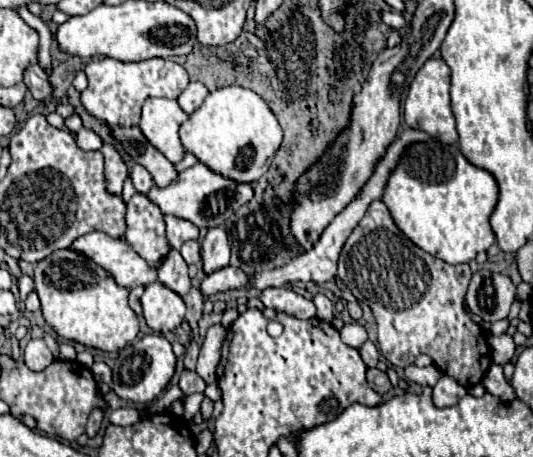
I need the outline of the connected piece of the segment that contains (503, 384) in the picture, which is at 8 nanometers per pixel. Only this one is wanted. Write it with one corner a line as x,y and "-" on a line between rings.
491,364
489,372
485,374
485,378
483,378
481,384
485,386
485,390
487,390
489,394
497,396
497,398
499,398
501,402
505,402
505,404
509,404
509,402
515,400
515,392
513,392
511,384
503,378
503,368
501,368
499,364

